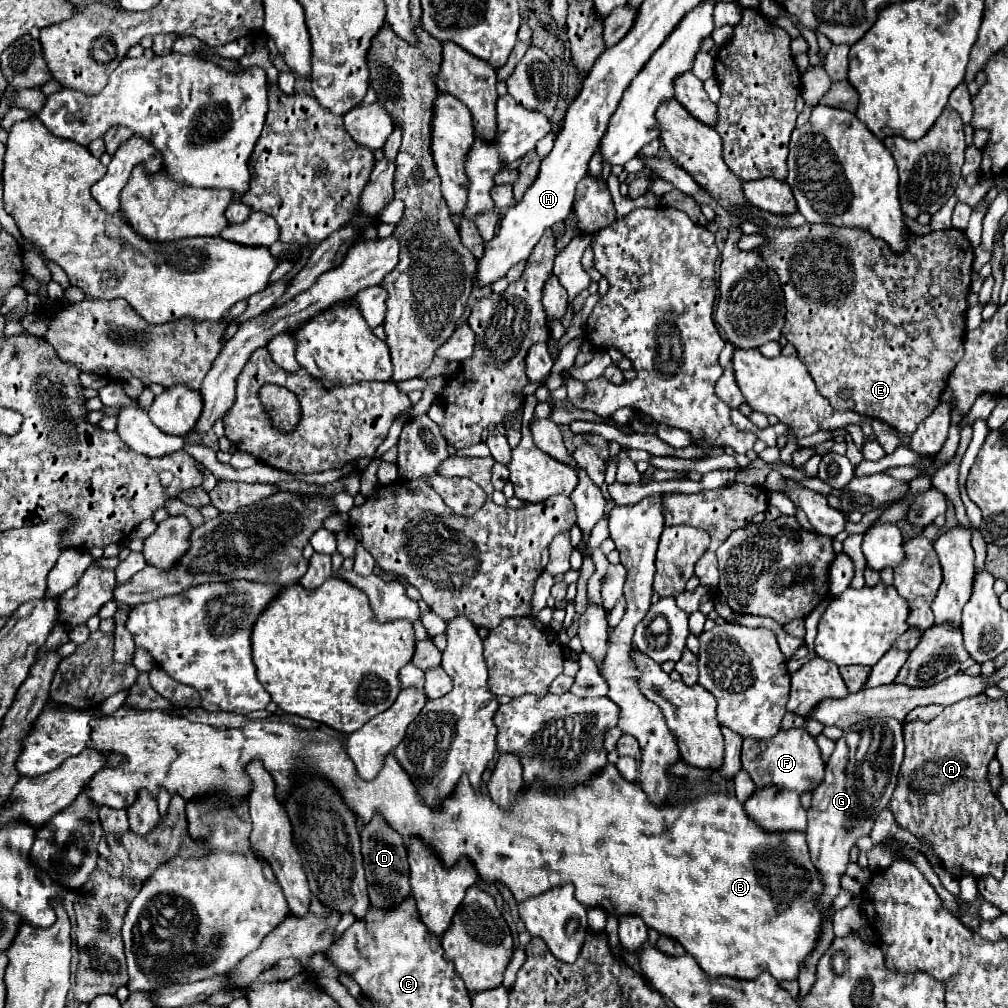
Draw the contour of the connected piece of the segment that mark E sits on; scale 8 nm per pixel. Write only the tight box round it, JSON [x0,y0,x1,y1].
[746,216,974,434]

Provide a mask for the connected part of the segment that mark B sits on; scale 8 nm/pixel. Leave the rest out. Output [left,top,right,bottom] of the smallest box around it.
[82,704,822,982]

